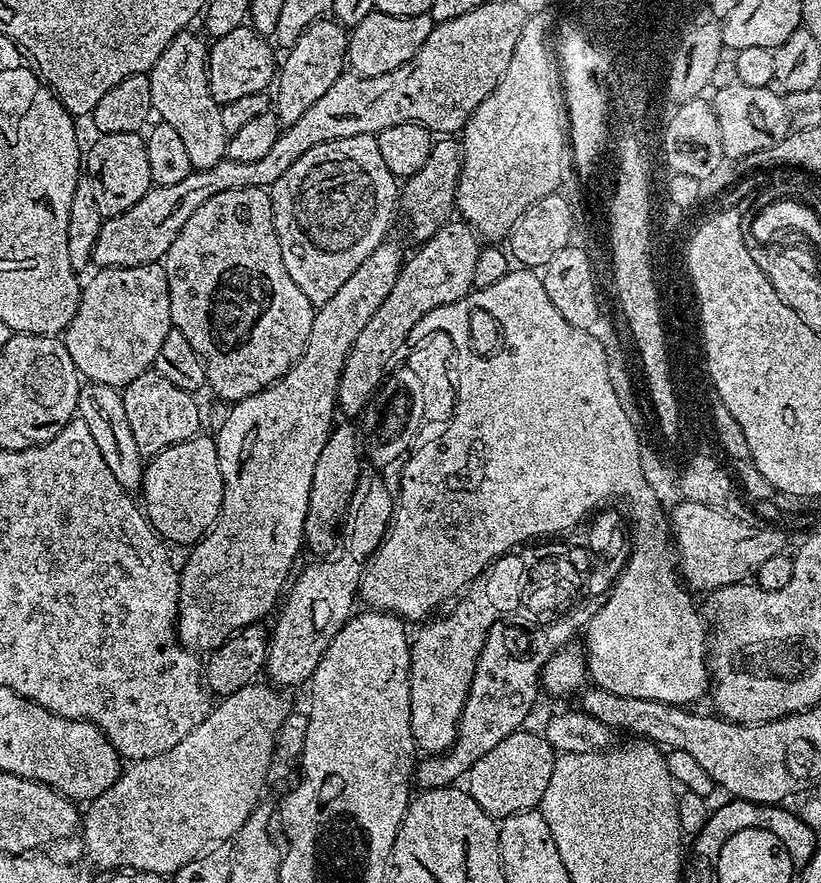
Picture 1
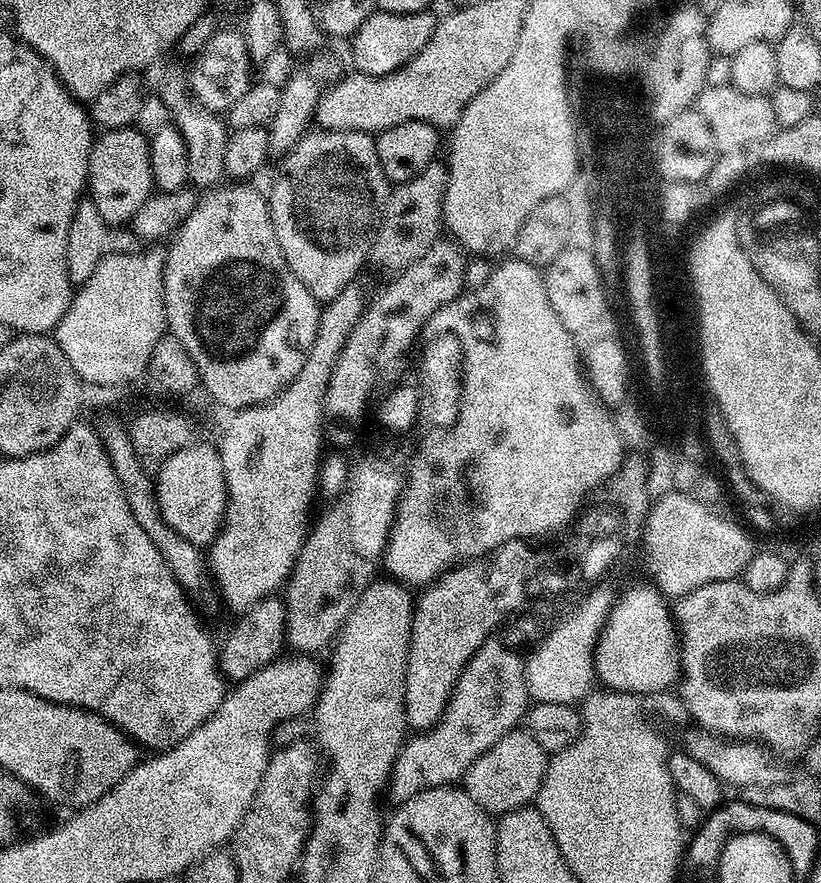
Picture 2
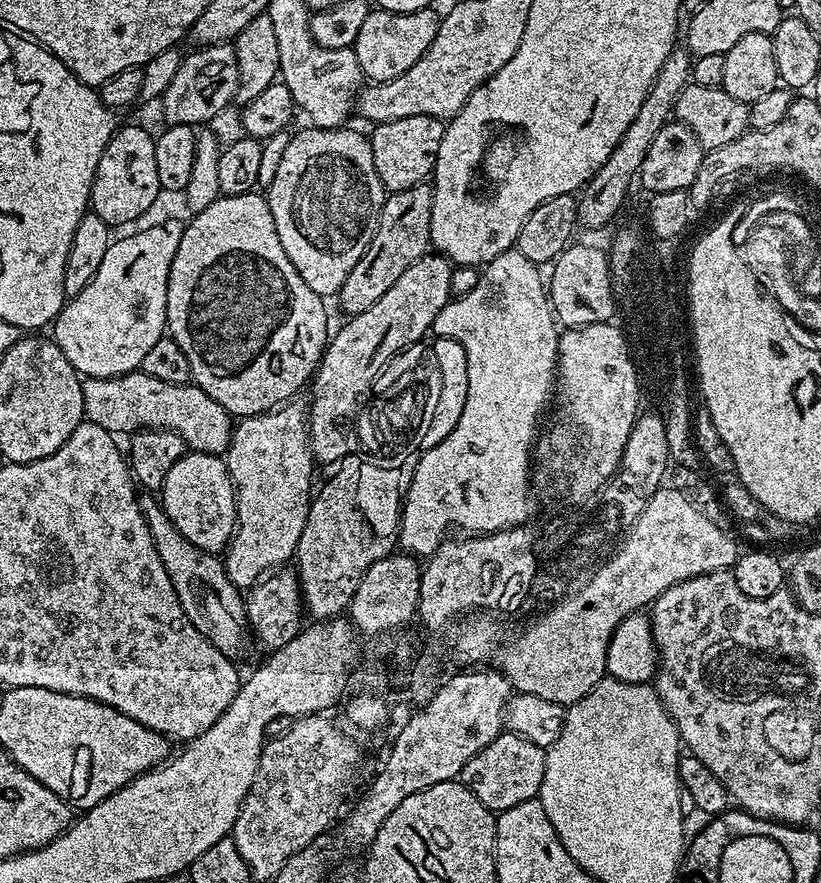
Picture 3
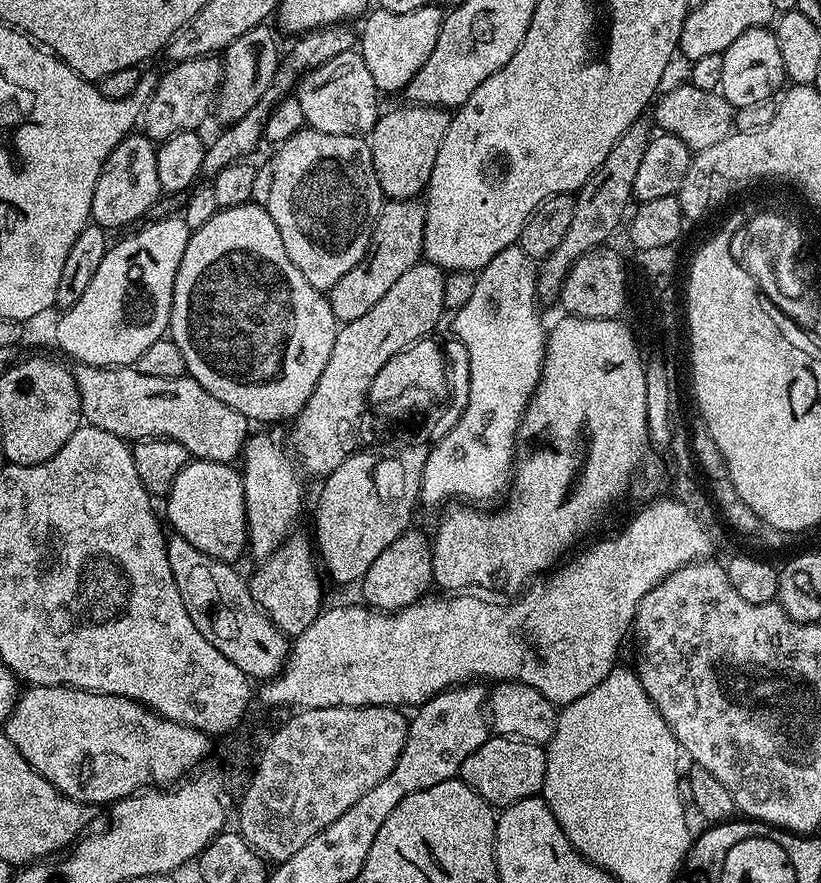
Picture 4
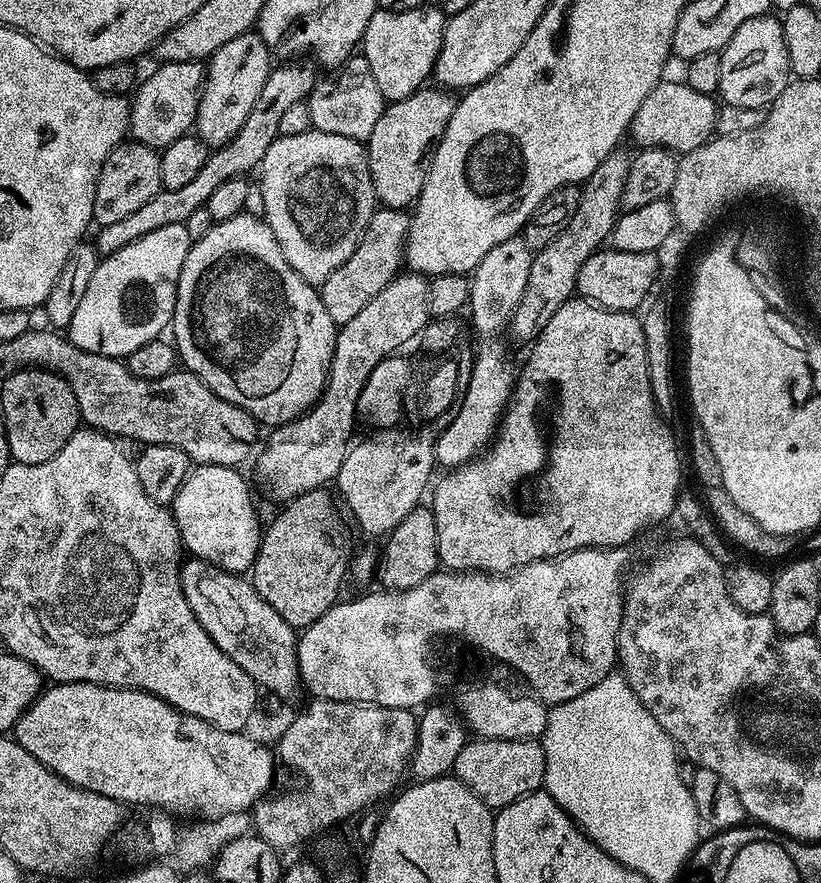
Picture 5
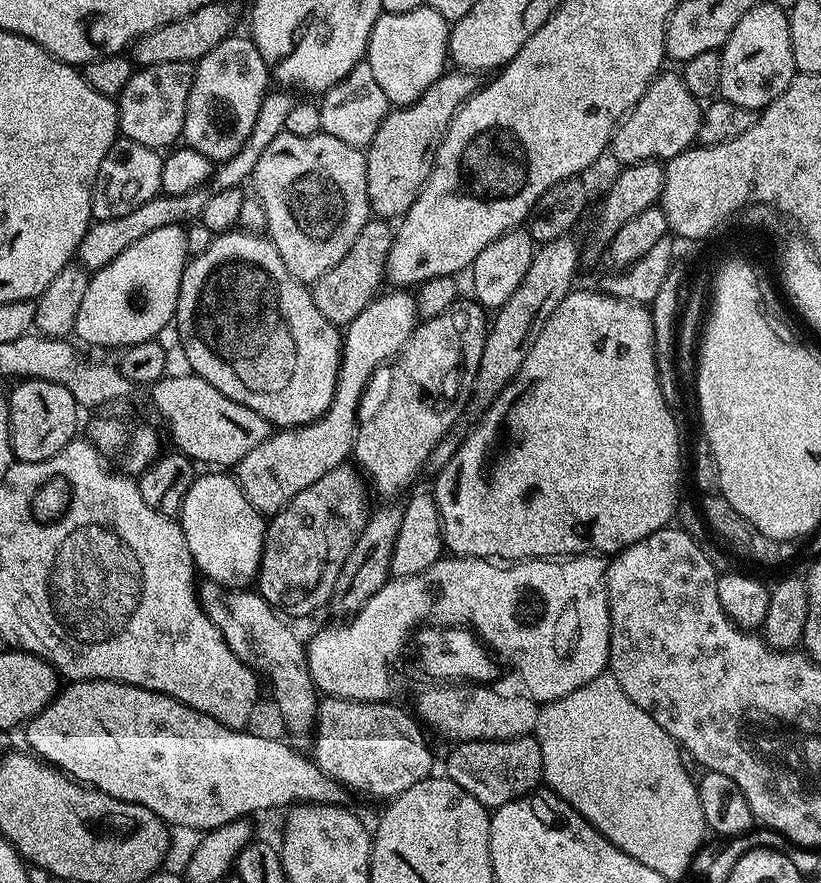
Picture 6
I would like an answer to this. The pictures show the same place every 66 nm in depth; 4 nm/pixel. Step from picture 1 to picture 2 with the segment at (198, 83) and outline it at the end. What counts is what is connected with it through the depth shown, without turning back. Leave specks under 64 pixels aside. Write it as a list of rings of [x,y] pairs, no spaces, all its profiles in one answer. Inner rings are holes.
[[[183,79],[168,80],[164,84],[164,104],[172,111],[171,123],[182,134],[186,142],[186,170],[188,184],[193,189],[212,190],[225,179],[224,163],[226,162],[226,142],[230,129],[215,112],[208,112],[192,99],[187,83]]]

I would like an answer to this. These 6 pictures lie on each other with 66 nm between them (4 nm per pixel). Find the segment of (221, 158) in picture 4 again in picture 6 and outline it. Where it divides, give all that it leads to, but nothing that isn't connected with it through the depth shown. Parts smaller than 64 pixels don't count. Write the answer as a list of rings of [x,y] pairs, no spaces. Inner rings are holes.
[[[269,90],[262,98],[262,106],[258,106],[258,118],[254,121],[254,130],[250,130],[250,138],[234,154],[234,158],[221,160],[215,165],[210,181],[210,187],[195,188],[190,190],[190,194],[174,194],[165,196],[163,194],[150,198],[150,202],[142,202],[138,210],[130,210],[130,214],[122,214],[122,218],[110,218],[109,220],[97,220],[89,224],[86,234],[82,238],[78,249],[79,263],[88,269],[89,273],[98,271],[102,266],[110,266],[122,250],[129,246],[134,246],[138,238],[146,238],[146,234],[154,230],[162,230],[162,226],[188,226],[193,222],[199,221],[202,214],[202,206],[210,202],[213,192],[218,190],[230,190],[240,188],[244,183],[251,181],[254,166],[258,166],[258,158],[262,158],[262,153],[266,151],[266,146],[278,138],[278,134],[285,132],[286,118],[290,114],[294,103],[294,96],[288,90]]]

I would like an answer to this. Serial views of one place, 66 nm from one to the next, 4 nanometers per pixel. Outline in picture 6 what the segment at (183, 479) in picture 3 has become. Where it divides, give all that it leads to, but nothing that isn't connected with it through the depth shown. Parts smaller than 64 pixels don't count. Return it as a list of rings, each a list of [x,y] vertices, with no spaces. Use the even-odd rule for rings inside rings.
[[[208,470],[197,475],[192,481],[190,490],[186,490],[186,498],[178,513],[180,529],[186,538],[186,546],[190,546],[192,561],[195,562],[201,577],[223,584],[226,588],[243,589],[251,585],[260,570],[260,559],[264,549],[266,520],[253,504],[246,498],[235,475],[224,470]]]

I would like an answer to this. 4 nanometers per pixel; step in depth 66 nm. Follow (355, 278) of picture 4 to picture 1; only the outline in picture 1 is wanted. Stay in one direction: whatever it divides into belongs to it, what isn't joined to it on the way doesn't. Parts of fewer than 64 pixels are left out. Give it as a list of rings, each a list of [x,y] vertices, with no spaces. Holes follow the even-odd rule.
[[[437,139],[430,150],[430,158],[426,158],[426,166],[422,166],[418,174],[407,177],[403,183],[398,194],[398,210],[401,217],[410,220],[410,230],[416,242],[429,240],[431,236],[438,234],[438,230],[442,230],[442,226],[446,226],[449,220],[453,219],[463,161],[462,144],[459,139]]]

